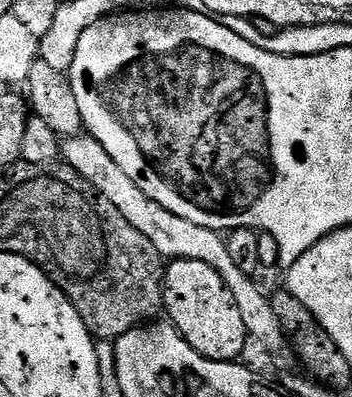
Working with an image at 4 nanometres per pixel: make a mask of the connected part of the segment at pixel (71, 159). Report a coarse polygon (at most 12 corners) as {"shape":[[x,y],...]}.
{"shape":[[89,134],[60,156],[167,261],[208,262],[246,334],[274,352],[288,337],[223,233],[152,202]]}

